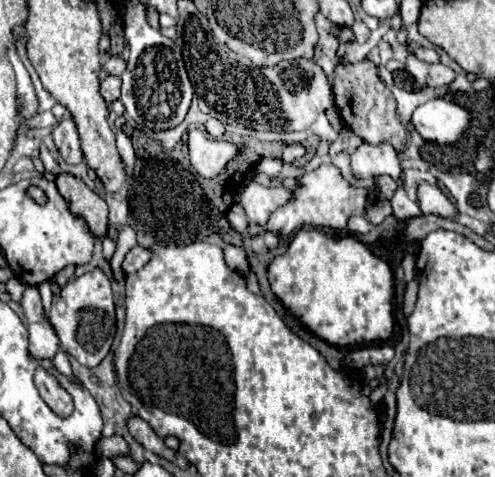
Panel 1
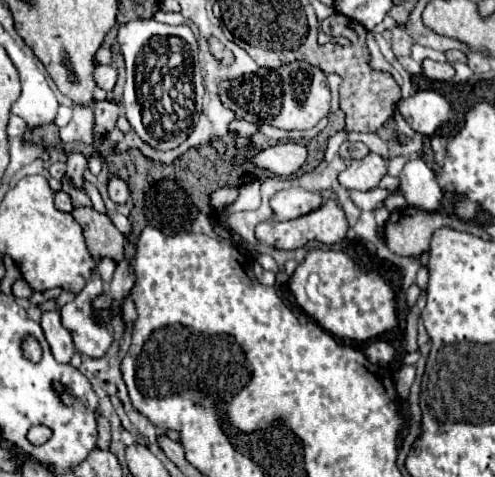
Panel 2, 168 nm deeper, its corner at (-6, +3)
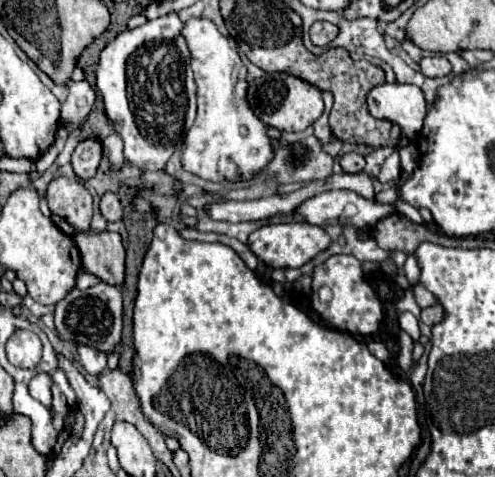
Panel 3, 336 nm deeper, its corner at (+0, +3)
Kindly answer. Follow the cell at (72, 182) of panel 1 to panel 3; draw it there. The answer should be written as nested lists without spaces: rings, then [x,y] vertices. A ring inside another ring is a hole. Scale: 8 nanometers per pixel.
[[[85,231],[73,235],[83,267],[97,275],[101,281],[111,285],[121,285],[125,275],[125,249],[121,243],[121,235],[113,231]]]

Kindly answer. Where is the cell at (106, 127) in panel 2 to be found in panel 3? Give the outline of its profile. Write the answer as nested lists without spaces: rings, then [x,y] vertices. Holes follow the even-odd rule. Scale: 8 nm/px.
[[[89,137],[85,141],[81,141],[77,145],[77,149],[73,151],[73,171],[81,177],[81,179],[91,179],[99,167],[99,161],[103,157],[103,149],[101,149],[101,141],[97,137]]]

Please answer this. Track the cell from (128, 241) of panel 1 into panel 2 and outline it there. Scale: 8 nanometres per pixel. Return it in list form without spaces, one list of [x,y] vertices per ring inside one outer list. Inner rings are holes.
[[[131,296],[125,299],[123,303],[122,311],[123,311],[123,317],[126,325],[129,328],[131,328],[133,326],[133,323],[137,319],[137,312],[133,300],[131,299]]]

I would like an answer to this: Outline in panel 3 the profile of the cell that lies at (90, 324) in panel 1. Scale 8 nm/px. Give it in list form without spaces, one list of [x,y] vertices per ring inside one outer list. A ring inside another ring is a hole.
[[[77,345],[79,353],[79,363],[87,369],[89,375],[99,375],[107,367],[107,355],[101,353],[99,349],[93,349],[89,345]]]

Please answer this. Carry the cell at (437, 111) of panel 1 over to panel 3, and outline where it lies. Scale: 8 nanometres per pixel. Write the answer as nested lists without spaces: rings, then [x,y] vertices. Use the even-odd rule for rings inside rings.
[[[383,83],[369,91],[367,105],[373,117],[397,123],[409,139],[415,139],[427,115],[427,101],[419,87]]]

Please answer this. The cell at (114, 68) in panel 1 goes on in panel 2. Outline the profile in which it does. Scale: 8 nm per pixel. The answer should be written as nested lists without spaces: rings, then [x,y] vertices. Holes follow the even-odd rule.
[[[99,65],[93,71],[93,81],[97,87],[111,91],[115,87],[115,81],[117,81],[117,71],[111,65]]]

